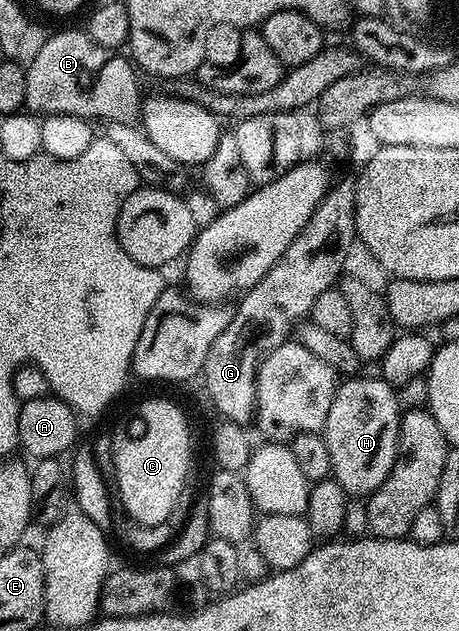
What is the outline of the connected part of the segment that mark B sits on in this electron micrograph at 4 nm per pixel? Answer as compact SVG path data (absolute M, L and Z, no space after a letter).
M68 29L65 33L56 33L36 54L32 62L26 65L26 99L24 109L33 115L74 115L85 119L95 119L100 123L110 121L137 120L142 104L142 92L136 77L132 74L134 65L123 52L113 51L94 43L87 32L76 29Z

